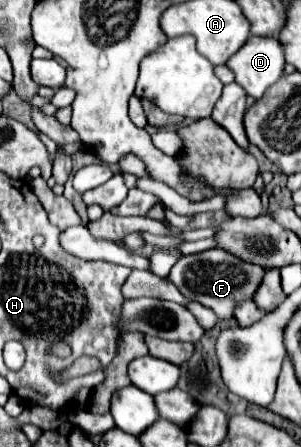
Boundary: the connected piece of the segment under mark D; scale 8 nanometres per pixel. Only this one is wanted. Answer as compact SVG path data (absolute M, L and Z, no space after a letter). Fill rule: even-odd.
M251 36L251 40L231 56L227 66L235 72L235 82L241 84L249 96L259 100L265 90L283 76L285 52L277 38L263 40Z

